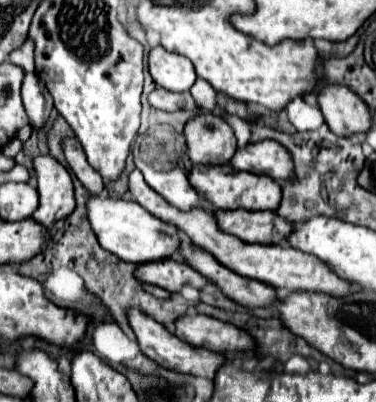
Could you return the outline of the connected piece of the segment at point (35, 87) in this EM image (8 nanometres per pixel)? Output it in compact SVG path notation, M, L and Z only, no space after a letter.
M26 72L22 82L22 100L26 114L30 118L30 124L34 128L42 128L52 112L52 96L48 88L42 84L42 80L34 72Z

